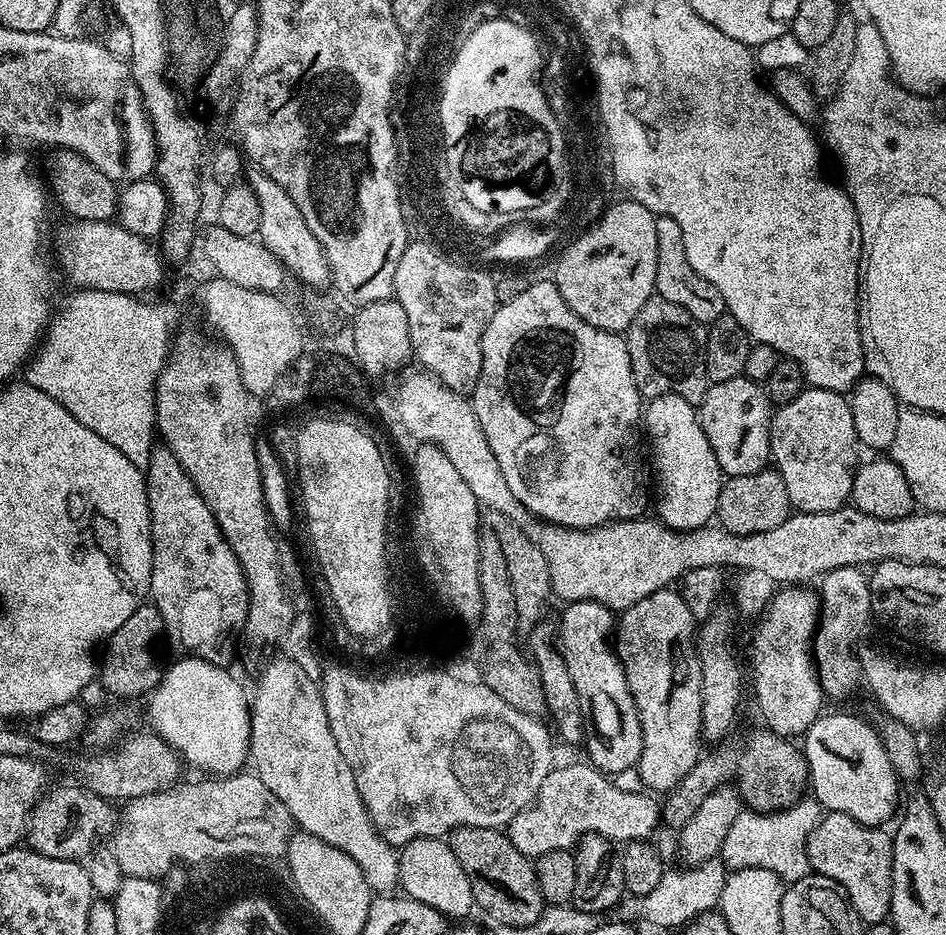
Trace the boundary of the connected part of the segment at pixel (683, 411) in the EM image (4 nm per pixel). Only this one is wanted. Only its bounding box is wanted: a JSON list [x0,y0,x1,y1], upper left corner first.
[642,394,722,532]

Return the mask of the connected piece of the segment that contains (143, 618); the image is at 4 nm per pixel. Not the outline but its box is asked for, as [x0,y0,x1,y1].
[98,602,165,697]

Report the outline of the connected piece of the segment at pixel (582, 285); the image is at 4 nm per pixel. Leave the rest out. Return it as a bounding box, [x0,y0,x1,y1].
[555,204,658,334]

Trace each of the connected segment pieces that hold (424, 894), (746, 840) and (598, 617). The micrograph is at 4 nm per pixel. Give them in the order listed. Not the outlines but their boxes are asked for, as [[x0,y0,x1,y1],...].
[[399,836,474,918],[720,796,824,884],[558,600,642,774]]

